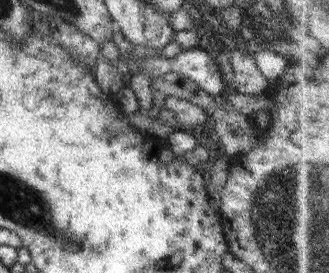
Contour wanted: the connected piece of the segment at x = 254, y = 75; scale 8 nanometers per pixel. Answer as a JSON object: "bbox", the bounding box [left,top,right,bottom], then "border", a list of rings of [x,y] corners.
{"bbox":[221,49,271,97],"border":[[[233,49],[224,51],[221,57],[226,58],[226,55],[229,56],[231,68],[233,68],[233,72],[236,76],[238,94],[255,97],[266,92],[271,82],[259,71],[259,67],[255,65],[251,54]]]}

